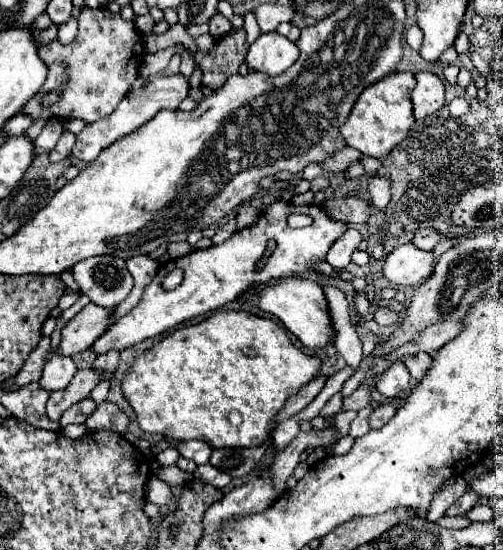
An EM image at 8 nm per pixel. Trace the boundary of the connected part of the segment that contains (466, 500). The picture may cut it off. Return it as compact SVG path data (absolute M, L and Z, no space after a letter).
M465 491L447 511L445 511L445 515L449 515L449 517L455 517L455 515L465 515L475 503L477 503L477 499L479 499L479 495L475 493L473 495L473 491Z

